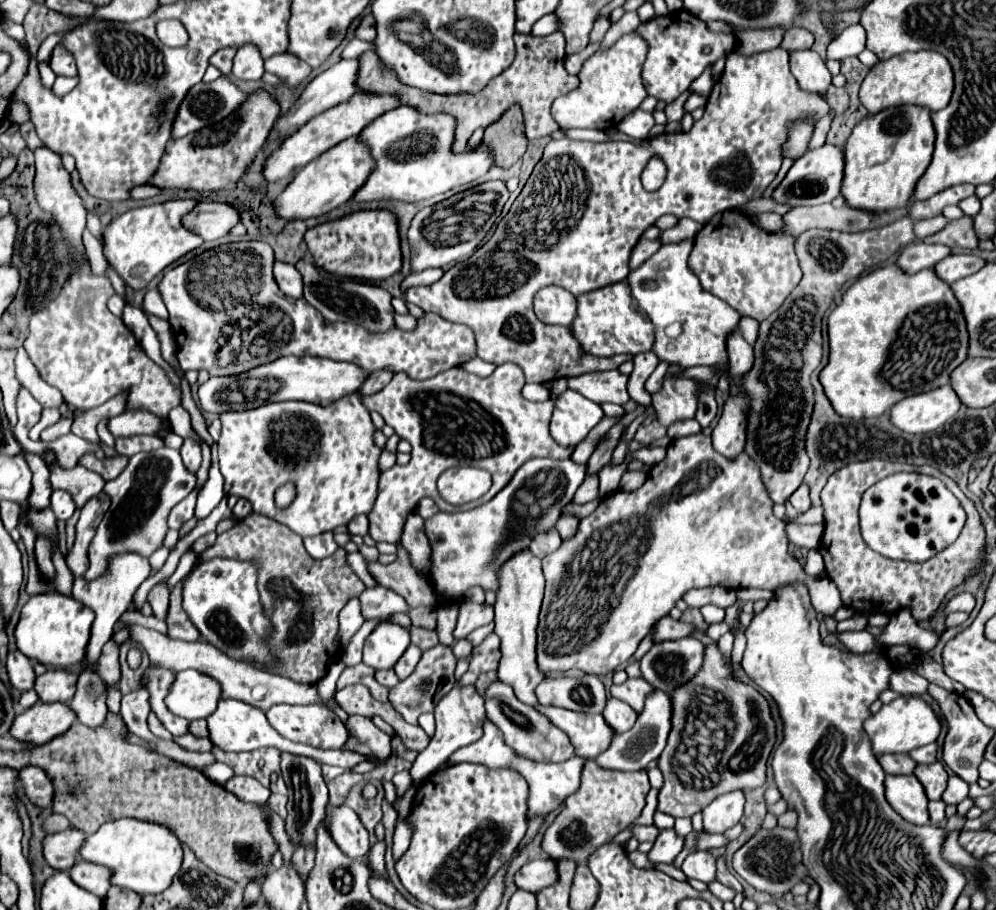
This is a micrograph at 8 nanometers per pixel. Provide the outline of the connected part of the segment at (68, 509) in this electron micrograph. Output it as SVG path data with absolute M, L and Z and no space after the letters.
M56 489L56 491L52 493L50 509L54 511L54 515L56 515L60 521L68 521L70 515L74 513L76 505L72 503L72 495L68 495L68 491L60 491L60 489Z

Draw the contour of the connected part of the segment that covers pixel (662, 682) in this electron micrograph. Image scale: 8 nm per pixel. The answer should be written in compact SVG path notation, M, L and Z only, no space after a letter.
M676 639L652 645L640 659L642 677L666 693L692 681L704 663L704 643L700 639Z

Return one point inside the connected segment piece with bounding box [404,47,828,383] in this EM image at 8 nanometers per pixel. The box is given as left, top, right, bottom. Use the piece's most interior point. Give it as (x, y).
(583, 209)

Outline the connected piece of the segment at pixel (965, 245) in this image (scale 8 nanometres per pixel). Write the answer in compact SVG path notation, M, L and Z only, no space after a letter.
M970 217L952 221L940 233L926 237L924 243L942 243L948 247L962 247L962 249L976 249L978 247L978 239L972 231L972 219Z

